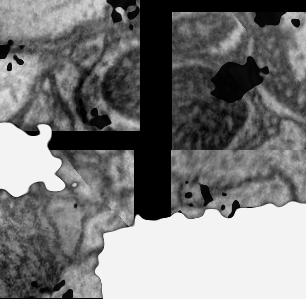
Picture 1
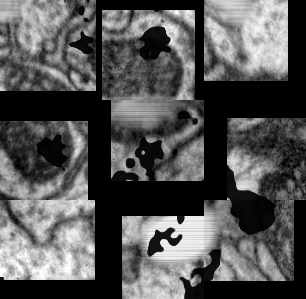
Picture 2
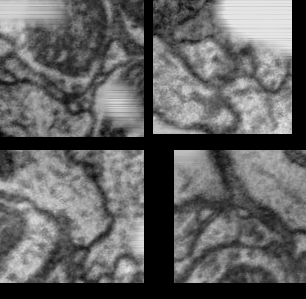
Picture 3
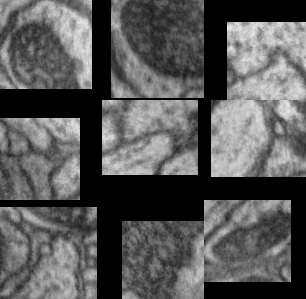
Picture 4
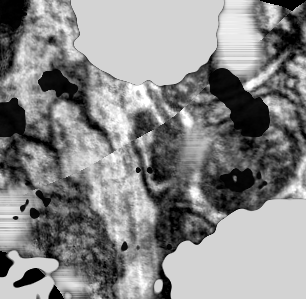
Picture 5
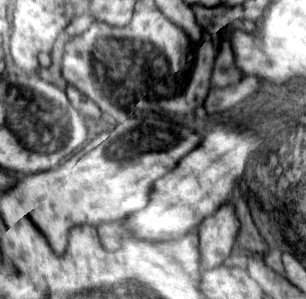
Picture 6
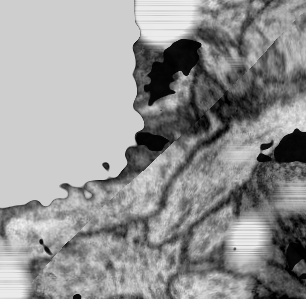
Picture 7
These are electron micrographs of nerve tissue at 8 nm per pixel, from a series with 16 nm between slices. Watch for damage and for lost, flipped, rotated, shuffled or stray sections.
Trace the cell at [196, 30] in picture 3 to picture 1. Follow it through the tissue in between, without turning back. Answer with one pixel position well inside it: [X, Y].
[66, 216]

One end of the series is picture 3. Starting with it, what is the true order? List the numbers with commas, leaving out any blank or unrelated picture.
3, 1, 7, 5, 4, 2, 6

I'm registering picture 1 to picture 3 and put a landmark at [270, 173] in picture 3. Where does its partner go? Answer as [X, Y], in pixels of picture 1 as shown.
[44, 11]

